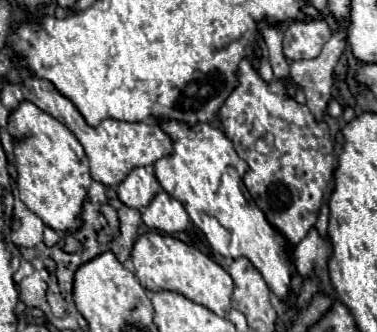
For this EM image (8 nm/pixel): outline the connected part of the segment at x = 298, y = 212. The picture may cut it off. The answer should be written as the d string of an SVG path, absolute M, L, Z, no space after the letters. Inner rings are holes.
M247 59L239 65L239 85L223 103L219 119L237 155L249 165L245 185L251 197L263 209L269 223L285 235L289 247L295 247L315 225L325 199L325 187L329 189L333 179L333 143L327 125L317 123L307 105L289 99L281 81L265 83ZM265 133L275 137L275 147L267 155L255 149L255 135Z

